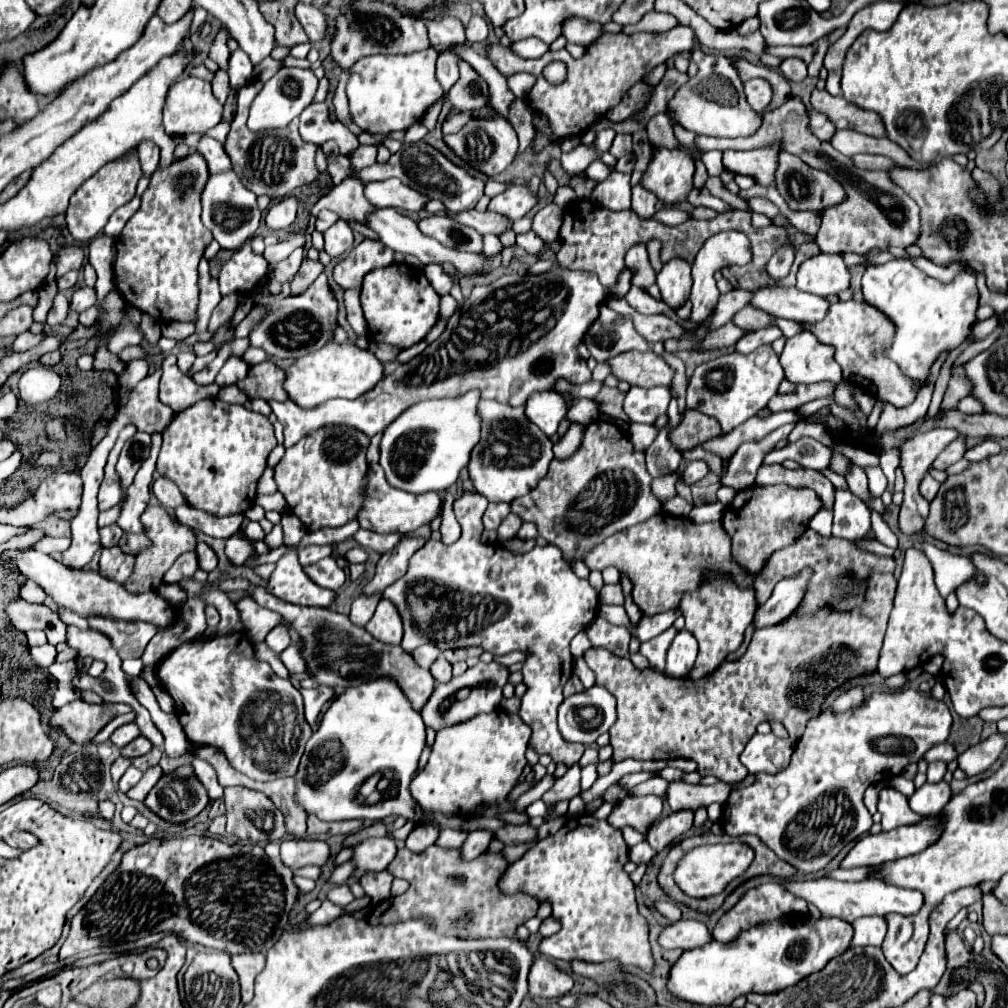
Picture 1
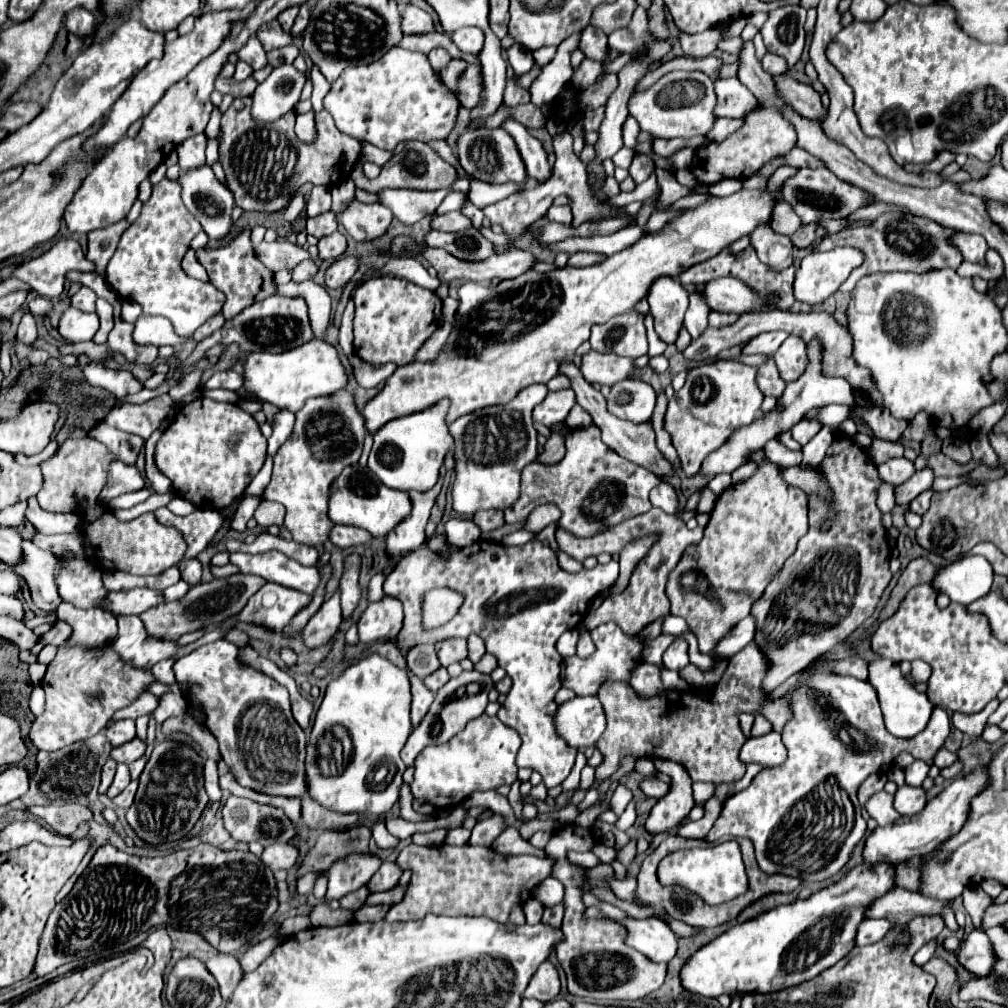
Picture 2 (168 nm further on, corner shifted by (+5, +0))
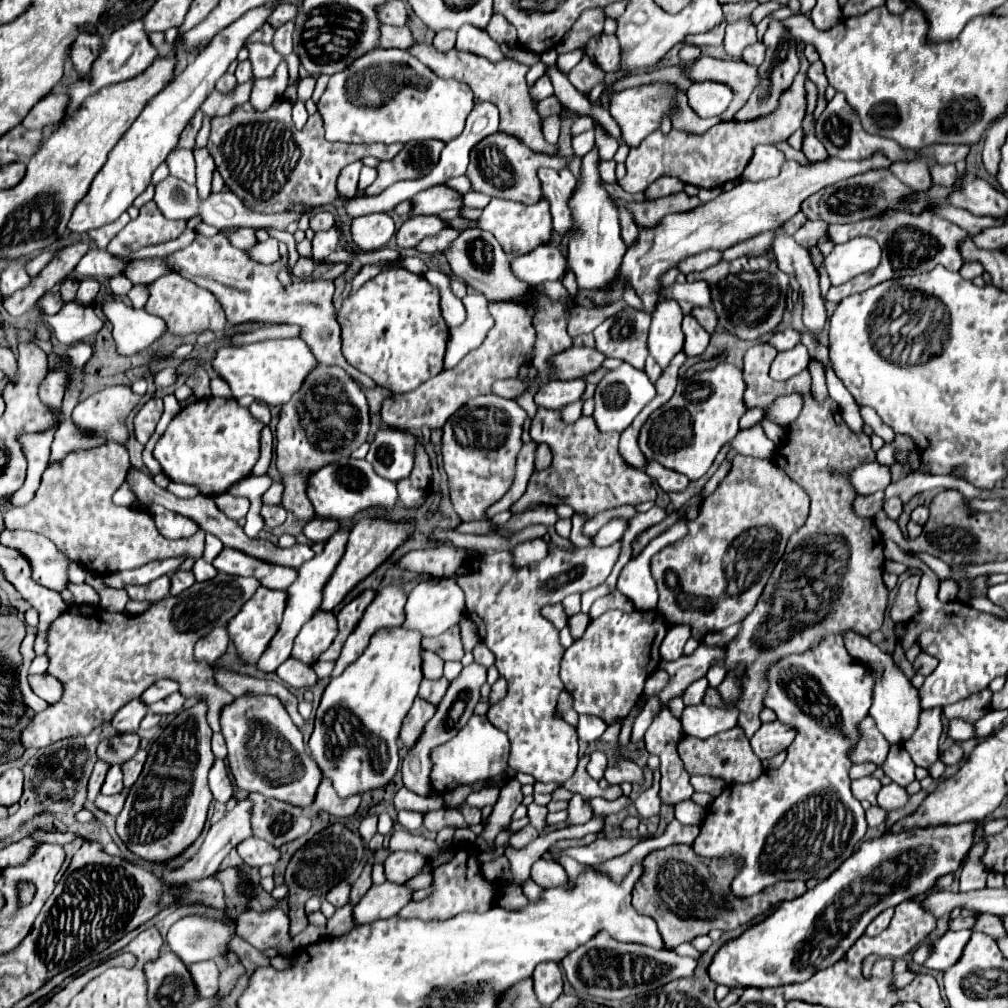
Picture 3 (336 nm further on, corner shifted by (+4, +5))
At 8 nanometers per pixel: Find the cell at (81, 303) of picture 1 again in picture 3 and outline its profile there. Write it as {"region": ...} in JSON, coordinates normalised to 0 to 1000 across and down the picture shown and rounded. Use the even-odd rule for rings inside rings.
{"region":[[[83,276],[79,280],[79,286],[77,286],[77,294],[75,296],[81,302],[91,302],[93,296],[95,296],[95,292],[97,292],[97,288],[99,288],[99,280],[95,276]]]}

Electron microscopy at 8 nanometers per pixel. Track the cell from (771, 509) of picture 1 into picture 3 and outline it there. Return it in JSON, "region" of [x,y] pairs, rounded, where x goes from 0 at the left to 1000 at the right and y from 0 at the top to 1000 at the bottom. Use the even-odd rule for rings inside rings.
{"region":[[[730,450],[726,466],[696,498],[694,510],[685,518],[683,530],[647,554],[645,563],[655,589],[653,607],[657,607],[661,617],[683,619],[692,637],[696,637],[696,629],[702,629],[704,625],[718,625],[720,621],[736,617],[750,601],[750,595],[756,589],[770,558],[778,550],[784,530],[788,530],[788,526],[800,518],[802,498],[800,488],[788,476],[784,476],[774,462],[768,462],[766,454],[744,454]]]}

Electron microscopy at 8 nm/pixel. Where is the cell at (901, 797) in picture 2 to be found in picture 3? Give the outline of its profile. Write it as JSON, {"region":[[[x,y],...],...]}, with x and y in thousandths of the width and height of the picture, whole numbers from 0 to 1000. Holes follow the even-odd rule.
{"region":[[[881,778],[881,780],[875,780],[875,784],[871,786],[871,798],[873,802],[877,802],[879,806],[885,806],[885,804],[891,804],[895,802],[899,796],[901,796],[901,786],[899,782],[891,780],[891,778]]]}

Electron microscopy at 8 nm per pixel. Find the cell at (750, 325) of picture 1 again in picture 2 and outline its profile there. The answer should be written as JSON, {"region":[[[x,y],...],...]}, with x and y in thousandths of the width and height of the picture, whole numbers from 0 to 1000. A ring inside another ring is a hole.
{"region":[[[703,311],[703,324],[719,324],[719,322],[727,322],[733,316],[733,313],[729,311]]]}

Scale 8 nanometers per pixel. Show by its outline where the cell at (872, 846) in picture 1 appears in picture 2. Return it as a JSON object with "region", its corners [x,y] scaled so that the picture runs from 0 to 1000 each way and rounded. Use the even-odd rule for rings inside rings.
{"region":[[[969,761],[961,769],[955,769],[953,773],[945,773],[943,779],[939,779],[930,791],[918,797],[918,803],[914,807],[906,811],[894,811],[886,818],[870,820],[858,836],[858,844],[856,844],[858,856],[872,856],[872,854],[898,856],[908,848],[916,850],[916,848],[926,846],[934,836],[938,836],[941,830],[953,824],[957,814],[961,813],[963,795],[979,781],[977,777],[979,773],[981,773],[979,761]]]}

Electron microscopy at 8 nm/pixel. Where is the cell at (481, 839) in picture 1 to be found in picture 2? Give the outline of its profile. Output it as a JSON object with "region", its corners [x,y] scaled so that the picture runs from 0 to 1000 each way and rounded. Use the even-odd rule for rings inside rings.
{"region":[[[491,807],[487,809],[485,813],[479,813],[475,814],[469,824],[467,824],[467,832],[465,836],[467,838],[479,838],[479,840],[487,840],[487,836],[501,824],[503,816],[501,816],[501,811]]]}

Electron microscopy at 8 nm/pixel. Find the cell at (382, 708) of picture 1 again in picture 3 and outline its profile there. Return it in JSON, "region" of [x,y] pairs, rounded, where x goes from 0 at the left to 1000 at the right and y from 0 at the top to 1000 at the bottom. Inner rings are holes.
{"region":[[[401,623],[375,625],[361,649],[323,681],[306,740],[308,750],[319,764],[319,770],[329,774],[335,790],[345,792],[381,782],[393,770],[399,714],[419,675],[417,635],[419,629]]]}

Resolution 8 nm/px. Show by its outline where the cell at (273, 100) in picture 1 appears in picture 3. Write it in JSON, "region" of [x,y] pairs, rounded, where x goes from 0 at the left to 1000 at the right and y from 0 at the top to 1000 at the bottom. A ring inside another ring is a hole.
{"region":[[[280,60],[268,77],[258,77],[252,81],[250,93],[248,93],[248,103],[254,109],[266,109],[276,97],[282,95],[282,89],[286,87],[286,65]]]}

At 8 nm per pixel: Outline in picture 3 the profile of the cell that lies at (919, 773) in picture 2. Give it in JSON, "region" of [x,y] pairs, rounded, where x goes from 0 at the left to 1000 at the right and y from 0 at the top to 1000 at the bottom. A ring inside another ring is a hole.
{"region":[[[887,738],[883,742],[883,748],[877,756],[877,766],[879,770],[885,772],[885,776],[893,778],[893,780],[901,780],[903,776],[907,776],[907,764],[909,764],[909,758],[907,754],[903,752],[903,748],[893,740],[893,738]]]}

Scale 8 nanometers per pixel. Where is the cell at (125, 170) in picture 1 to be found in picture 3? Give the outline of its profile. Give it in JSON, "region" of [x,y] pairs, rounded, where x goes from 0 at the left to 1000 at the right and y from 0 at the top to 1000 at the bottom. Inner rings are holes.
{"region":[[[272,4],[246,10],[230,26],[214,34],[208,46],[200,54],[196,54],[177,77],[173,77],[157,95],[153,95],[145,103],[145,107],[129,125],[129,129],[117,139],[117,143],[109,151],[109,161],[101,165],[101,169],[97,171],[97,177],[93,177],[93,185],[89,185],[87,192],[73,204],[73,212],[67,220],[67,226],[71,230],[83,232],[91,226],[109,222],[117,218],[119,212],[123,212],[131,204],[135,194],[141,192],[145,185],[149,183],[151,171],[165,159],[169,149],[173,149],[173,145],[177,143],[185,121],[188,121],[188,117],[192,117],[192,113],[200,107],[202,99],[212,89],[214,79],[224,73],[226,65],[234,60],[244,38],[266,20],[270,10],[272,10]]]}

